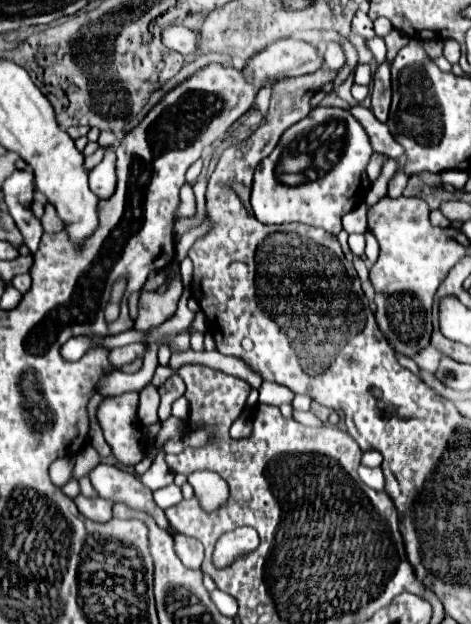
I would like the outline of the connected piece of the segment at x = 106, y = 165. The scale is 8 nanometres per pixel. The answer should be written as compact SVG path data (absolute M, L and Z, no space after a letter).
M106 146L106 156L104 160L90 172L90 190L98 198L110 198L116 190L116 172L114 172L114 148Z

